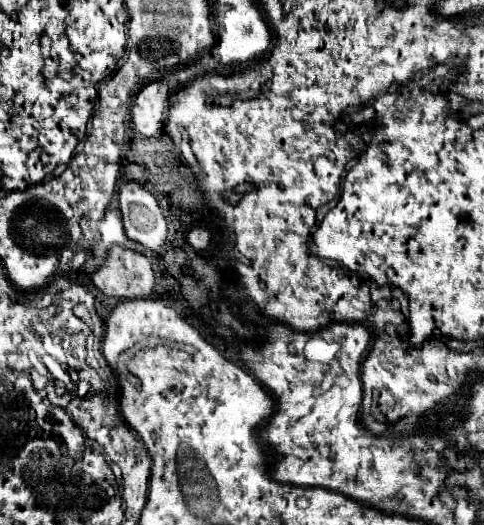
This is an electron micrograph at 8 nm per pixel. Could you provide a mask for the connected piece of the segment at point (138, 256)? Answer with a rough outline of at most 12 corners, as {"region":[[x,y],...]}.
{"region":[[111,247],[89,275],[107,297],[145,299],[155,274],[143,253]]}

